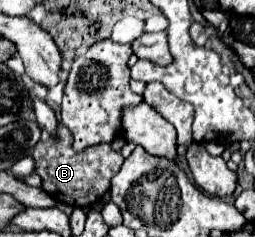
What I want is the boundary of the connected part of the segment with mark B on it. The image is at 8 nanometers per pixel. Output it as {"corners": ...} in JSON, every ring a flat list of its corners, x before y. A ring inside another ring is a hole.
{"corners":[[62,123,57,125,57,135,53,141,39,141,31,153,35,161,35,173,43,181,43,191,47,191,51,197,55,197,61,203,67,203,71,207,89,207,101,201,101,197,109,191,109,181,115,173,119,173,123,165,123,155,113,151,109,143,103,145,91,145,83,151,75,151,71,147,73,143,72,133]]}

